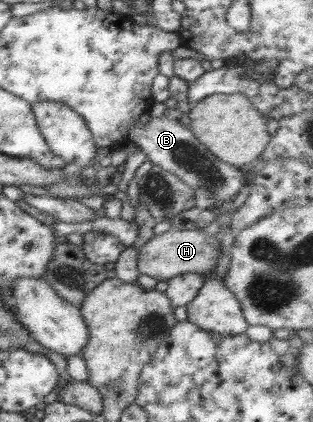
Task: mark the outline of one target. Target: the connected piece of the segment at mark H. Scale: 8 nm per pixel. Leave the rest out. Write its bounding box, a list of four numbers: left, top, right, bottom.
[137,228,221,281]

